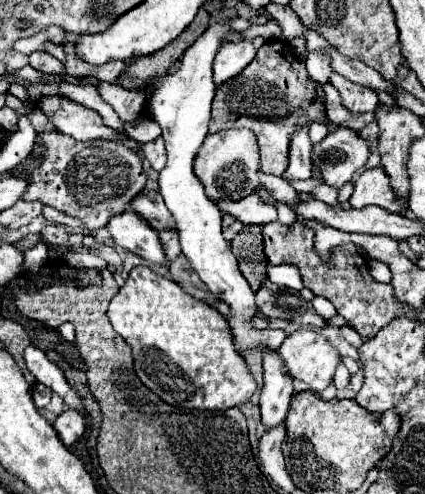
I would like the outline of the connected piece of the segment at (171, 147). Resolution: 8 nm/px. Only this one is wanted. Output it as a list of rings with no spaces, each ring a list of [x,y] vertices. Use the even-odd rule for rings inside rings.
[[[212,19],[204,35],[196,39],[192,47],[186,49],[180,71],[164,77],[152,87],[148,95],[148,111],[150,111],[150,117],[162,127],[162,139],[168,151],[168,163],[160,171],[160,195],[164,197],[166,207],[176,219],[182,253],[190,259],[192,269],[206,283],[208,291],[218,301],[224,301],[230,307],[228,327],[234,339],[234,349],[238,351],[238,355],[246,357],[250,351],[256,351],[256,349],[272,349],[272,351],[278,349],[286,335],[282,329],[260,331],[252,325],[252,319],[258,313],[254,293],[250,285],[246,283],[246,279],[242,277],[242,273],[238,271],[238,263],[230,251],[230,243],[222,237],[222,231],[220,231],[222,213],[218,211],[218,207],[214,207],[214,203],[210,203],[200,179],[192,171],[194,155],[208,133],[210,103],[216,91],[216,85],[212,79],[212,61],[216,57],[218,47],[224,43],[230,31],[232,29],[228,21],[216,23]]]

